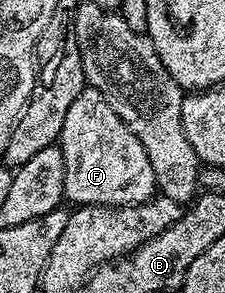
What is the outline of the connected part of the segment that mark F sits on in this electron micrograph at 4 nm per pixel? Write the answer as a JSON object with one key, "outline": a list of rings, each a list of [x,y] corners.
{"outline":[[[84,86],[74,97],[74,105],[66,113],[66,122],[58,140],[66,169],[64,197],[72,205],[82,207],[133,207],[146,203],[157,194],[154,169],[142,149],[142,141],[114,113],[98,93]]]}

